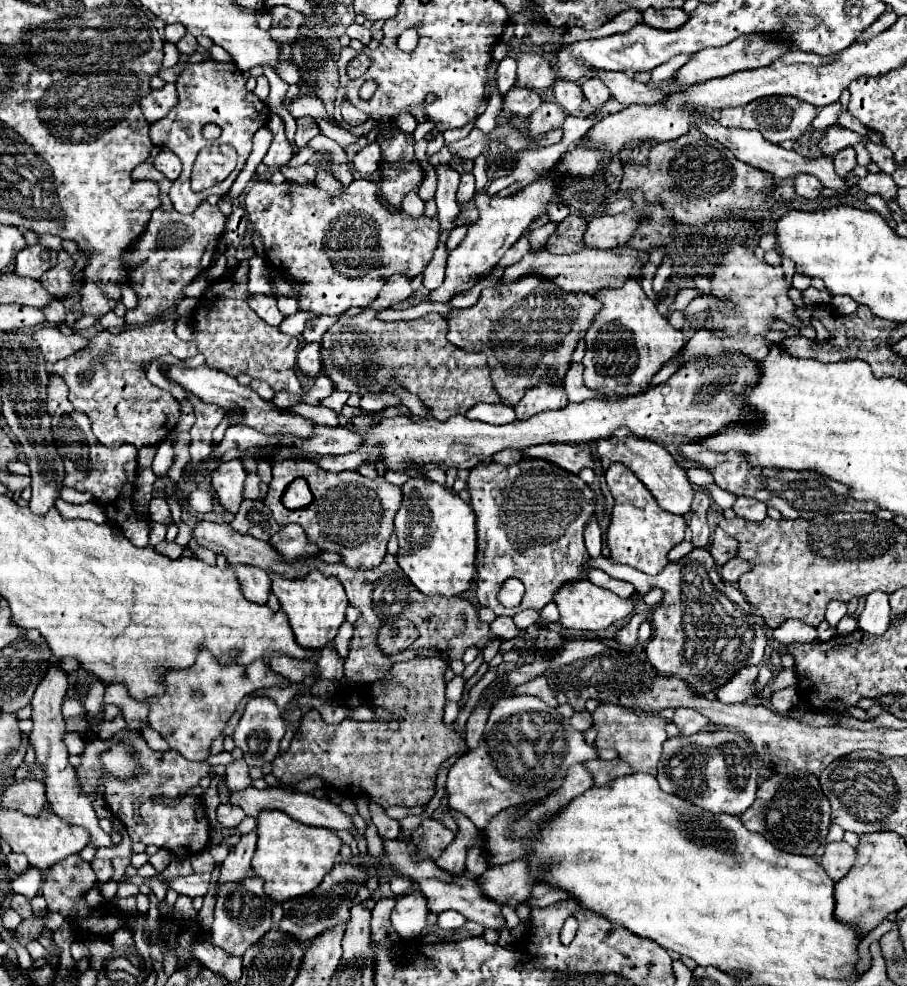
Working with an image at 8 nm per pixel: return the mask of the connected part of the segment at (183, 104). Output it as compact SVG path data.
M201 61L201 63L189 65L179 75L175 87L177 87L177 93L179 93L181 101L171 109L171 113L167 113L167 117L155 121L151 125L149 133L151 133L153 145L167 147L181 159L183 171L181 171L181 177L177 177L173 181L173 187L169 191L169 199L179 213L191 213L191 211L195 211L195 207L199 203L195 191L189 187L191 167L193 167L197 151L201 151L209 143L209 141L203 139L201 127L205 123L217 123L221 127L223 133L218 138L218 142L220 144L220 141L225 141L227 145L233 145L237 149L237 155L239 155L237 171L241 171L241 167L245 165L245 161L251 153L251 137L255 135L255 131L259 127L265 125L267 115L271 111L267 109L267 105L255 93L249 93L245 89L243 73L235 67L235 63Z

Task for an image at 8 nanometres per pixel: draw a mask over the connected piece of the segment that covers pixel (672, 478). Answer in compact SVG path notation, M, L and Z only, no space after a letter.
M613 433L609 439L597 441L597 455L599 455L599 461L603 463L603 469L607 469L615 461L625 463L647 485L647 489L651 489L653 497L669 513L683 515L683 517L691 513L695 487L689 483L685 469L679 467L679 463L671 457L671 453L661 445L655 445L653 441L647 441L647 439L639 439L631 433Z

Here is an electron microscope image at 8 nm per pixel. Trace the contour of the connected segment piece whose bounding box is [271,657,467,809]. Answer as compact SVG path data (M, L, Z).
M411 659L407 663L395 663L383 681L373 683L371 693L367 693L363 685L357 687L359 695L367 695L371 703L375 701L375 705L389 709L401 719L397 731L385 729L381 723L361 723L353 719L327 725L317 709L305 711L289 749L271 763L273 775L287 785L319 777L347 797L355 797L355 791L369 795L383 809L393 805L427 805L433 797L441 765L455 755L463 757L467 753L465 739L443 723L445 669L447 663L443 659Z

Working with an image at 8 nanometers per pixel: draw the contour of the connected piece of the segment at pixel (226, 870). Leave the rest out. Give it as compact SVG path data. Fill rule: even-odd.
M255 831L241 837L241 841L235 845L235 849L229 853L229 857L221 865L221 875L219 875L219 881L217 881L217 889L225 883L239 883L247 877L247 873L251 871L249 863L251 863L253 851L255 851L255 841L257 841Z

